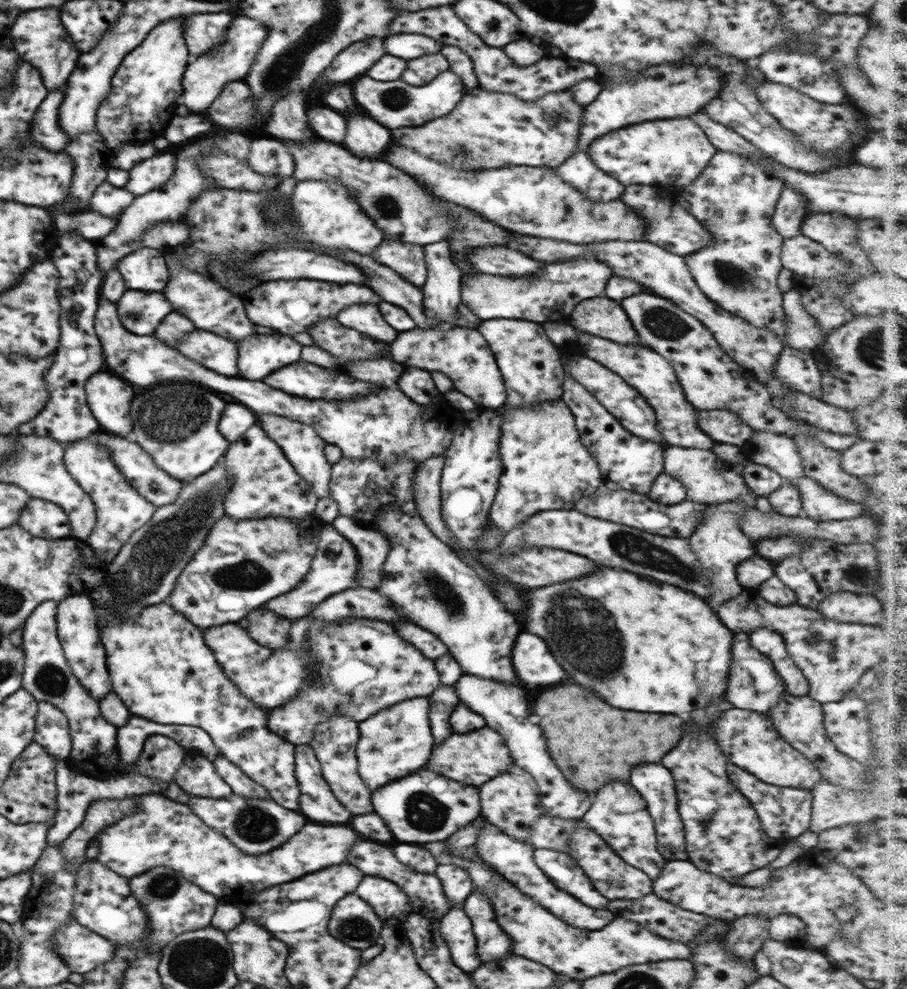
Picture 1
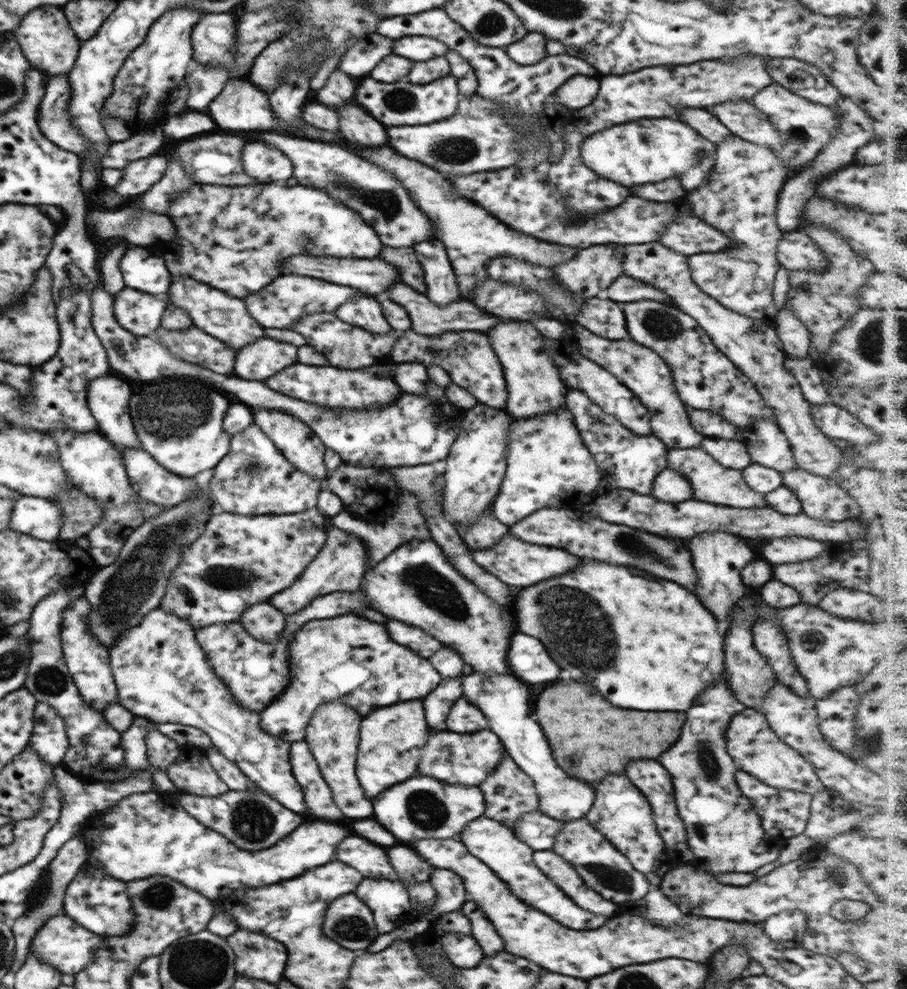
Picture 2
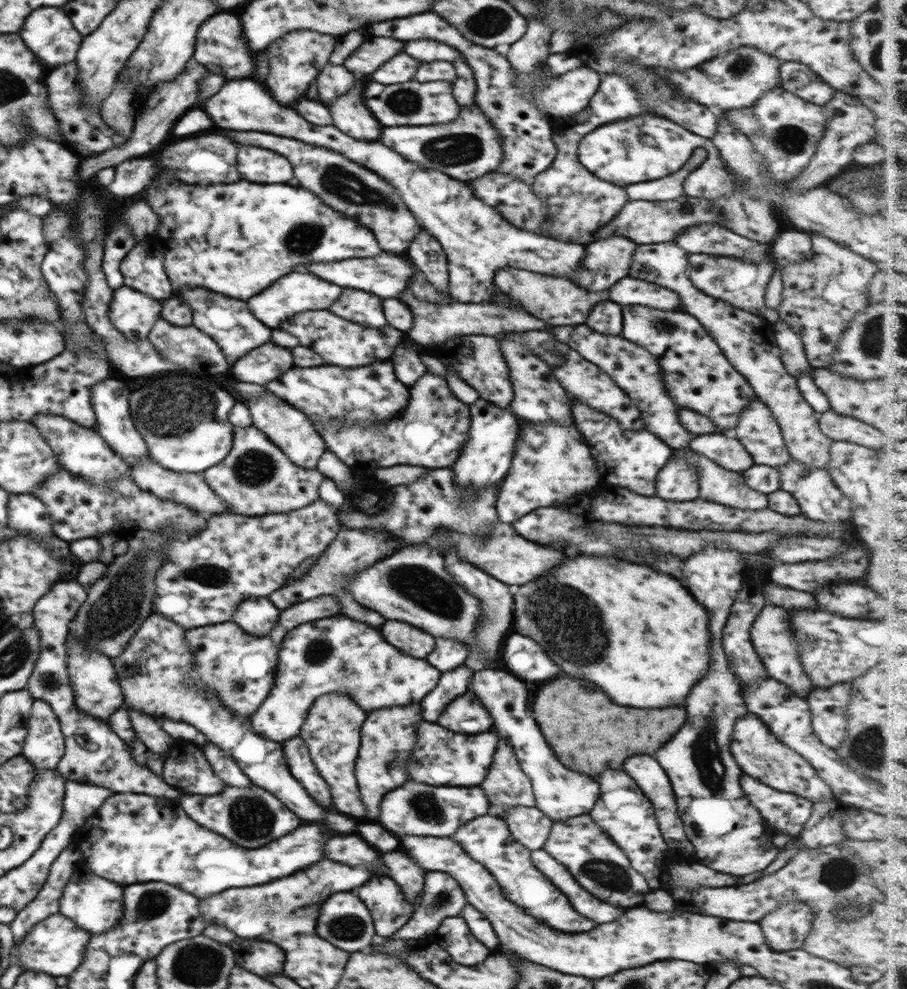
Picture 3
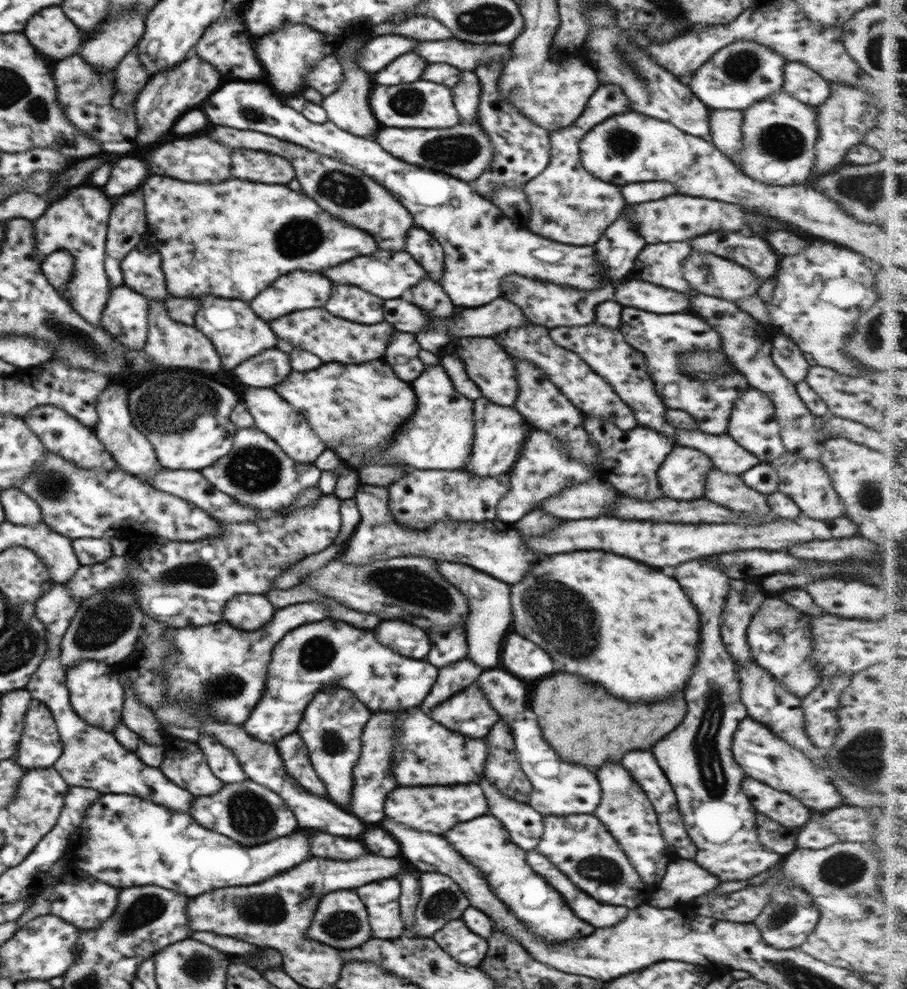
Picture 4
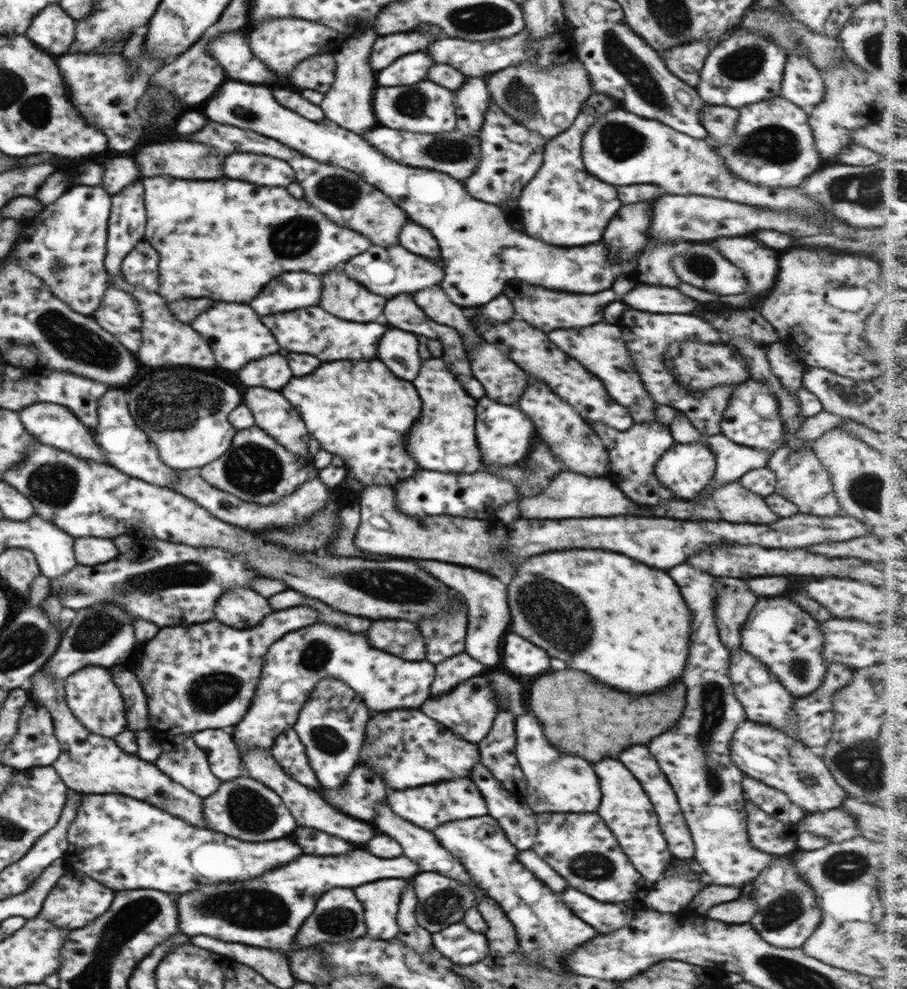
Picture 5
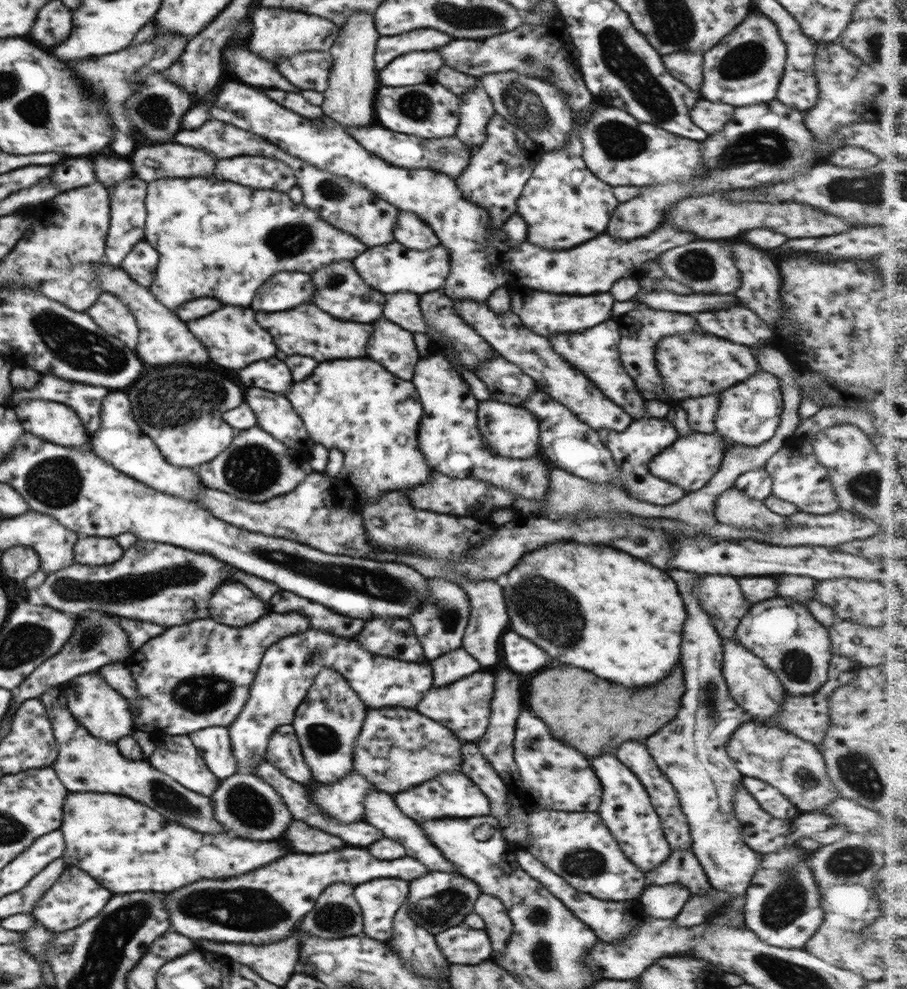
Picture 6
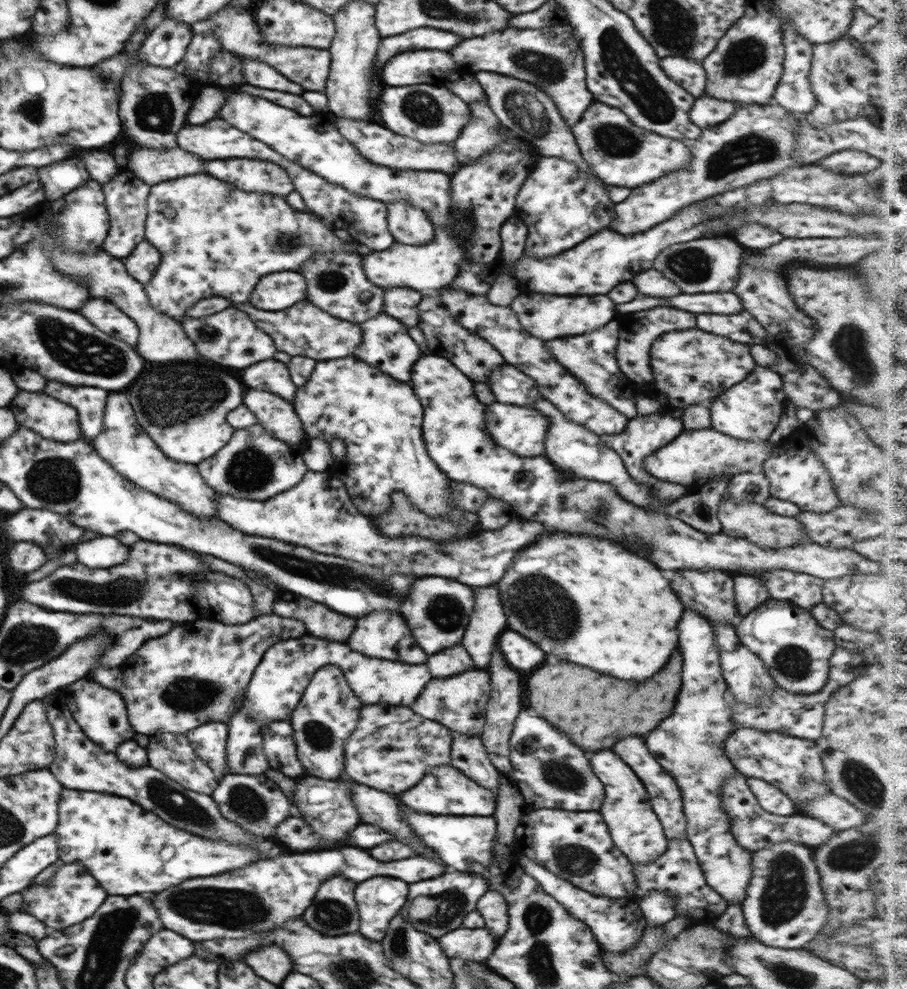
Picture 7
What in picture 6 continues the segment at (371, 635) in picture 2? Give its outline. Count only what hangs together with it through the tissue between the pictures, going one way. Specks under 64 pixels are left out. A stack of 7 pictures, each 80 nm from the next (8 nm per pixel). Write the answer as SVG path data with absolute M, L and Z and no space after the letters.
M312 627L306 632L279 639L276 644L267 647L250 685L248 700L227 727L237 766L254 771L265 760L266 747L274 729L292 724L297 706L304 700L316 675L323 668L343 674L352 690L370 709L414 709L424 692L432 686L432 668L428 664L400 662L394 658L368 654L354 637L336 636Z

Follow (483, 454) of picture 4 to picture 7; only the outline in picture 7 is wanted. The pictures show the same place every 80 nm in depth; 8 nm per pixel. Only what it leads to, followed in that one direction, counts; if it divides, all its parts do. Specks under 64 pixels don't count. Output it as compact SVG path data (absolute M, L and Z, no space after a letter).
M494 402L490 406L486 405L484 409L485 429L492 437L492 442L496 446L512 452L520 457L543 457L544 456L544 438L546 438L549 426L548 418L534 410L531 406L515 406L512 404L500 404Z

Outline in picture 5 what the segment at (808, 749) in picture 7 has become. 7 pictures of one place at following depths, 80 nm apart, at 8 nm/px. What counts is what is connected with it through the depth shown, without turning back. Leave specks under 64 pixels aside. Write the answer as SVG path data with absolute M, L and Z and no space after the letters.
M752 720L742 722L733 734L729 749L731 761L746 776L783 792L796 806L809 813L838 809L848 797L830 774L822 757L812 753L802 741L773 726Z

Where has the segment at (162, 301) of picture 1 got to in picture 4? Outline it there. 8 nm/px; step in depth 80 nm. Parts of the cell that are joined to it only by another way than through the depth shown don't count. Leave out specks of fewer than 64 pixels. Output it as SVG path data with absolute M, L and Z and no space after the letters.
M122 284L111 291L100 317L103 329L128 348L143 348L147 339L149 300Z

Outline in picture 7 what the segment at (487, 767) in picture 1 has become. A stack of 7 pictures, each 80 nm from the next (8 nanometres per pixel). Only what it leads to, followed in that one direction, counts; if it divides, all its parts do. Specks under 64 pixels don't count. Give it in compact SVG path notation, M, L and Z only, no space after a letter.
M363 705L360 718L344 744L345 778L370 788L398 794L412 788L430 769L451 765L454 732L416 714L410 707Z

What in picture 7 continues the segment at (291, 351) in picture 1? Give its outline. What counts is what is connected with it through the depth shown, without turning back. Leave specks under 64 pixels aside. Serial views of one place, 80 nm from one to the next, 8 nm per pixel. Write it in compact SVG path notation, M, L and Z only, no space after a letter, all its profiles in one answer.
M266 360L266 362L258 362L258 364L250 366L248 370L242 372L242 380L250 388L268 390L288 402L292 402L296 395L297 387L292 384L286 366L278 360Z

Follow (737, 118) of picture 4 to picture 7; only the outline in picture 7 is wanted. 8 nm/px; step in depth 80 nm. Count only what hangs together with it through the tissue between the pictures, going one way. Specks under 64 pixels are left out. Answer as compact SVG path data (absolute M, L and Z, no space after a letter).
M704 94L695 97L690 120L701 129L710 128L728 120L740 105L732 101L718 100Z

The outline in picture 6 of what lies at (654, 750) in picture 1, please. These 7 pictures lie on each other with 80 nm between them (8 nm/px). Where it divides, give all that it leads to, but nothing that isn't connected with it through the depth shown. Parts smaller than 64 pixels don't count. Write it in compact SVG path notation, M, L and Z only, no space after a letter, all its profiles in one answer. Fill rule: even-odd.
M680 664L676 670L656 682L654 686L638 690L626 688L602 678L596 678L592 672L572 668L572 666L556 666L544 670L542 674L530 680L530 708L542 718L552 734L560 738L564 744L580 750L586 756L600 756L600 754L614 754L616 748L626 740L642 740L662 726L674 719L681 708L685 684L682 682L682 668ZM572 696L572 702L596 702L596 704L570 704L564 702ZM602 734L602 740L600 740ZM620 734L620 736L616 736Z

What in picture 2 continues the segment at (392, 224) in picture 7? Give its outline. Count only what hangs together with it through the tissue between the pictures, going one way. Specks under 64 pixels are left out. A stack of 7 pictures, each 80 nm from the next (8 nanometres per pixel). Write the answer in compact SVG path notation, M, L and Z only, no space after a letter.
M426 239L417 242L413 247L416 258L424 269L426 296L439 305L460 300L456 275L442 242L438 239Z

